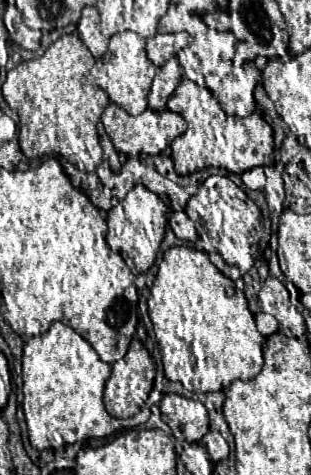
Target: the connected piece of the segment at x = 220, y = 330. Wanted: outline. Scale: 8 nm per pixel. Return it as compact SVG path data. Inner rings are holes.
M180 245L164 253L148 313L154 323L164 375L180 381L184 389L194 393L220 391L236 379L250 379L262 369L262 341L248 301L236 285L222 275L204 251Z

